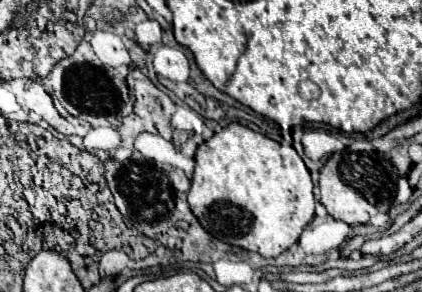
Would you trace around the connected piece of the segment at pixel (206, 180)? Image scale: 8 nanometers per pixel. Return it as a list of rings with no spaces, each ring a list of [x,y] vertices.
[[[231,122],[197,148],[187,202],[191,212],[199,218],[199,224],[217,240],[243,250],[259,252],[265,258],[279,256],[289,246],[293,246],[299,240],[303,228],[313,220],[315,212],[313,182],[296,150],[292,146],[277,144],[275,140],[253,132],[239,122]]]

